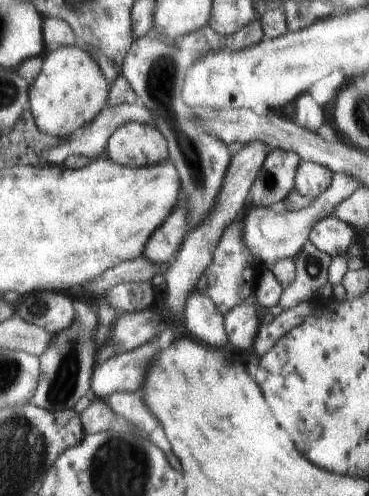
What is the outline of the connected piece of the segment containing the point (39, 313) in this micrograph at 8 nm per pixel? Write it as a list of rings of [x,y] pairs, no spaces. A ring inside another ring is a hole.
[[[40,291],[27,295],[16,314],[26,322],[49,330],[53,335],[63,333],[75,320],[73,295],[60,291]]]

